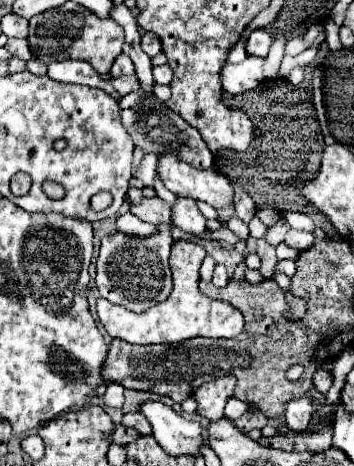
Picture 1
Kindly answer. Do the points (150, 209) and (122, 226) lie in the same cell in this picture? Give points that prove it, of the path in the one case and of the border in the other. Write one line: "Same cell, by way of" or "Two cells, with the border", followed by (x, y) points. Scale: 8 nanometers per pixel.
Two cells, with the border (129, 212), (137, 216), (137, 218), (140, 218), (143, 222), (154, 224), (157, 228)

